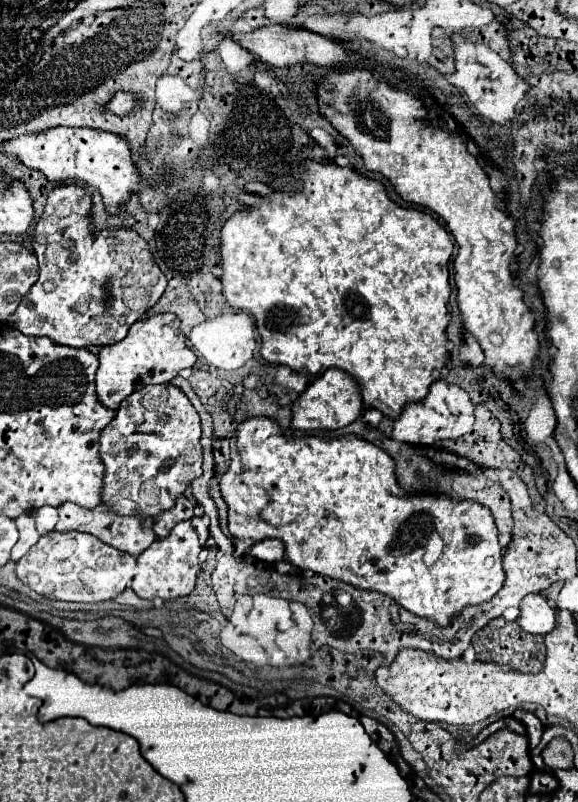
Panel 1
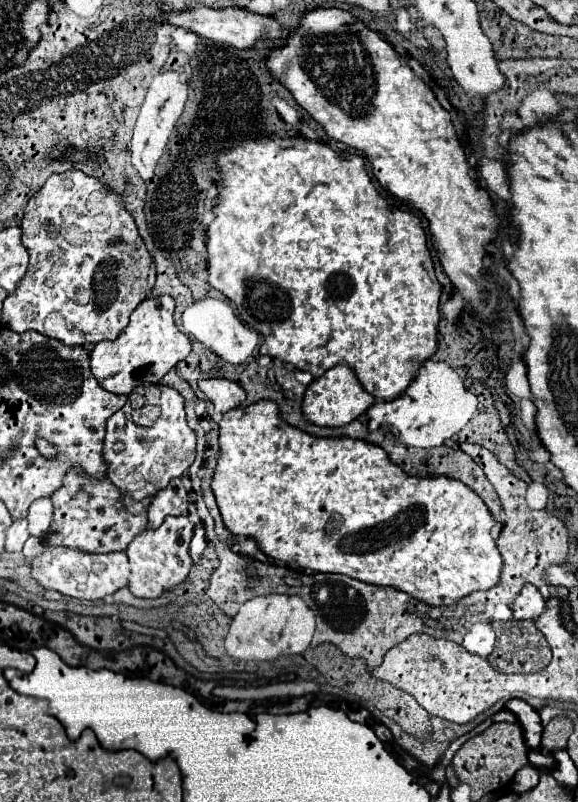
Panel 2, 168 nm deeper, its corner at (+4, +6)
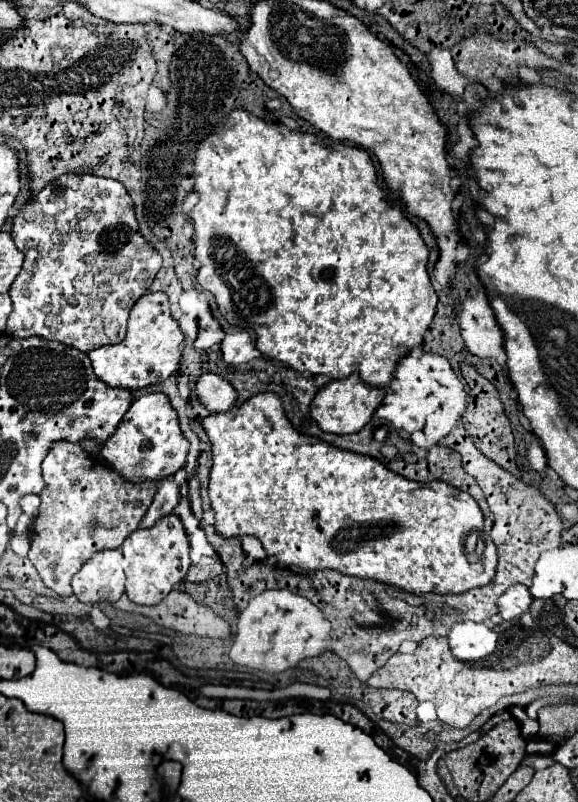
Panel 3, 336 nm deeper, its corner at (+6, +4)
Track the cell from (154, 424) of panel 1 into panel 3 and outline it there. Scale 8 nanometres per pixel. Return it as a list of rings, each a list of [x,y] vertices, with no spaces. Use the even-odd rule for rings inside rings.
[[[147,393],[131,403],[115,433],[101,445],[99,459],[105,461],[117,475],[131,483],[163,481],[175,475],[187,461],[189,441],[185,439],[175,409],[165,393]]]

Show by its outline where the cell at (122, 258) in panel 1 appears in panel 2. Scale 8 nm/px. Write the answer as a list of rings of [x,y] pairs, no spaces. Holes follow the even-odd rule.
[[[79,169],[51,175],[29,199],[21,231],[23,245],[29,251],[29,269],[17,291],[5,299],[1,323],[15,333],[33,329],[65,345],[95,345],[103,339],[117,339],[127,327],[133,309],[149,297],[155,285],[155,263],[151,263],[151,255],[137,233],[131,213],[125,209],[123,197]]]

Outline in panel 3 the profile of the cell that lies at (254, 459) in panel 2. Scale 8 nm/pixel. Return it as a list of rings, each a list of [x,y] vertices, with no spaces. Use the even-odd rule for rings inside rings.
[[[257,393],[249,401],[245,401],[241,407],[233,407],[233,411],[227,413],[213,413],[203,419],[203,427],[207,431],[207,437],[213,445],[215,461],[211,467],[211,479],[209,479],[209,499],[211,499],[211,509],[215,511],[215,531],[223,537],[243,537],[251,535],[257,537],[267,551],[267,555],[275,557],[283,565],[297,565],[305,571],[317,571],[317,569],[333,569],[351,577],[361,577],[361,579],[373,579],[385,585],[399,587],[403,591],[411,593],[465,593],[475,587],[485,587],[493,581],[495,569],[497,569],[497,551],[495,545],[489,537],[489,533],[483,529],[483,513],[477,505],[477,501],[445,483],[445,481],[429,481],[429,483],[419,483],[419,481],[409,481],[393,471],[389,471],[381,461],[369,457],[369,455],[359,455],[353,451],[345,451],[339,447],[333,447],[321,439],[309,437],[299,433],[289,419],[283,413],[281,399],[273,393]]]

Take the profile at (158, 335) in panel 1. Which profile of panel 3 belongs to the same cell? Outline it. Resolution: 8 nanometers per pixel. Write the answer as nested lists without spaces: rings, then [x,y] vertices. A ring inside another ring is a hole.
[[[145,293],[131,309],[127,335],[117,345],[103,345],[89,351],[95,375],[109,387],[119,389],[143,389],[153,383],[165,381],[179,365],[181,343],[185,335],[179,323],[171,317],[169,297],[165,293]]]

